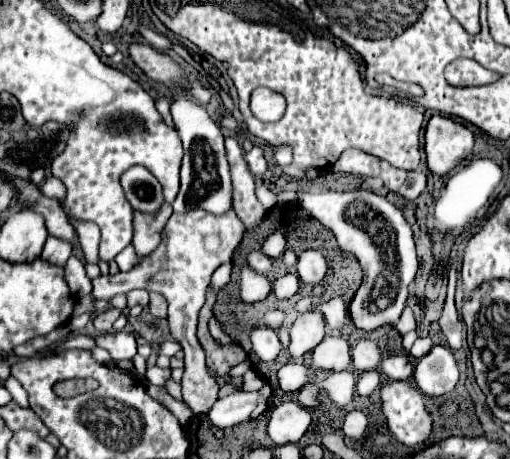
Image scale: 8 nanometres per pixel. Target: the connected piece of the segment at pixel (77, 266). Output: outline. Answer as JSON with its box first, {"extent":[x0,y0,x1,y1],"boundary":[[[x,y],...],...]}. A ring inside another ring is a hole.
{"extent":[64,256,92,296],"boundary":[[[70,256],[70,260],[66,262],[64,272],[66,272],[66,282],[68,282],[74,296],[86,296],[86,294],[92,292],[92,282],[86,276],[84,264],[78,258]]]}

